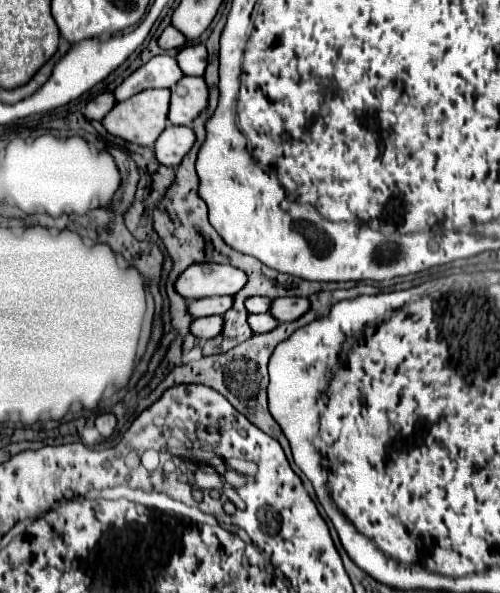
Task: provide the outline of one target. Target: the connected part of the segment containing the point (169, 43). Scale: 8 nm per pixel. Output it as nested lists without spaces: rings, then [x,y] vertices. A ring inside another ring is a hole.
[[[173,25],[165,27],[165,31],[159,37],[159,47],[161,49],[173,49],[173,47],[183,47],[187,43],[187,39],[181,35],[181,31],[177,31]]]

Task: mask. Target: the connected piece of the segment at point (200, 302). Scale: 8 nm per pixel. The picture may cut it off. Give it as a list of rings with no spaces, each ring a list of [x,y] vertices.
[[[203,297],[189,303],[189,313],[193,317],[209,317],[209,315],[225,315],[233,307],[233,297]]]

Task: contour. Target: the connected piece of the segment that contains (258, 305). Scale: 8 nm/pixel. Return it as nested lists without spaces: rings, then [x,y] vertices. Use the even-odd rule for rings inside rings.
[[[251,297],[247,299],[247,311],[249,313],[267,313],[271,307],[269,297]]]

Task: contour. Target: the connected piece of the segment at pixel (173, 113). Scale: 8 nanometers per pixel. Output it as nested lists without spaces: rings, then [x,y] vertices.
[[[183,77],[171,87],[169,121],[173,125],[191,125],[193,119],[207,109],[209,91],[203,77]]]

